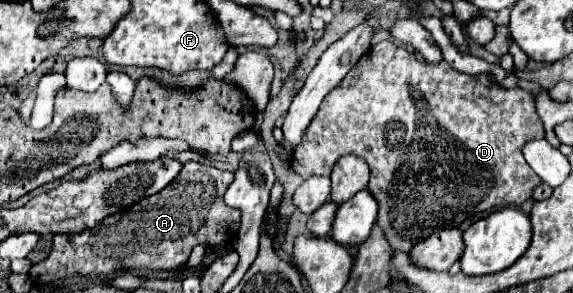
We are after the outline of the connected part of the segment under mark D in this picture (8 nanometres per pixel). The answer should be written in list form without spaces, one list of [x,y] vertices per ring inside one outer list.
[[[380,42],[380,44],[372,46],[358,60],[358,64],[348,72],[348,76],[340,82],[340,86],[336,86],[336,90],[332,90],[332,94],[328,94],[328,98],[324,98],[324,102],[320,104],[318,114],[314,116],[312,124],[308,126],[308,134],[304,136],[304,142],[296,148],[296,154],[292,156],[292,166],[290,168],[296,174],[300,174],[302,178],[330,176],[330,170],[340,160],[340,156],[354,154],[354,156],[362,158],[370,168],[368,190],[372,192],[372,196],[378,202],[378,224],[380,224],[380,228],[384,230],[384,234],[388,234],[388,240],[390,240],[394,250],[410,252],[416,242],[428,238],[430,234],[434,234],[434,232],[438,232],[442,228],[460,226],[462,222],[466,222],[472,216],[482,214],[486,210],[504,208],[504,206],[520,206],[528,198],[532,198],[532,190],[540,184],[540,178],[536,178],[536,174],[532,174],[532,168],[524,160],[522,146],[524,146],[524,142],[538,140],[538,138],[544,138],[544,126],[542,126],[540,116],[536,114],[534,98],[526,90],[520,90],[520,88],[506,90],[506,88],[498,86],[498,82],[494,78],[490,78],[488,74],[478,74],[478,76],[462,74],[462,72],[454,70],[446,60],[442,60],[438,64],[424,64],[414,56],[414,52],[410,52],[406,48],[400,48],[400,46],[392,44],[392,42]]]

